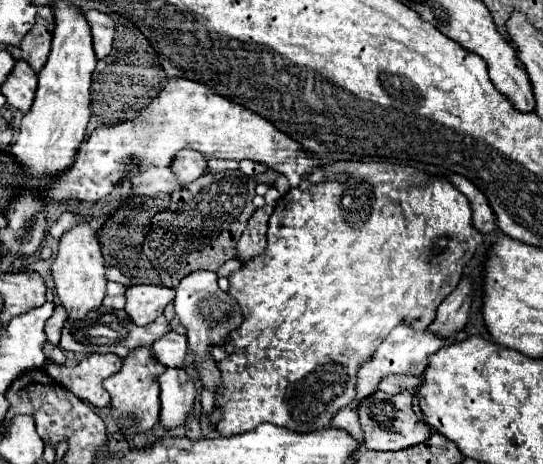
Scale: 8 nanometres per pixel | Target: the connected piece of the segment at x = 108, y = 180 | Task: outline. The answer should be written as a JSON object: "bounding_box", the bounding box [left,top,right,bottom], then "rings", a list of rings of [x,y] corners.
{"bounding_box":[44,79,344,203],"rings":[[[168,79],[166,87],[154,97],[134,121],[122,125],[98,127],[84,139],[82,149],[78,151],[76,163],[68,173],[52,179],[52,189],[44,193],[46,203],[58,203],[66,199],[78,201],[100,201],[104,199],[120,181],[132,173],[136,167],[168,167],[172,157],[190,145],[202,155],[228,157],[228,159],[250,159],[262,165],[268,165],[272,171],[286,175],[292,187],[298,187],[304,179],[310,183],[326,181],[344,181],[344,175],[328,175],[322,169],[320,159],[308,155],[294,139],[286,133],[280,133],[264,117],[216,95],[210,87],[200,85],[190,79]]]}

